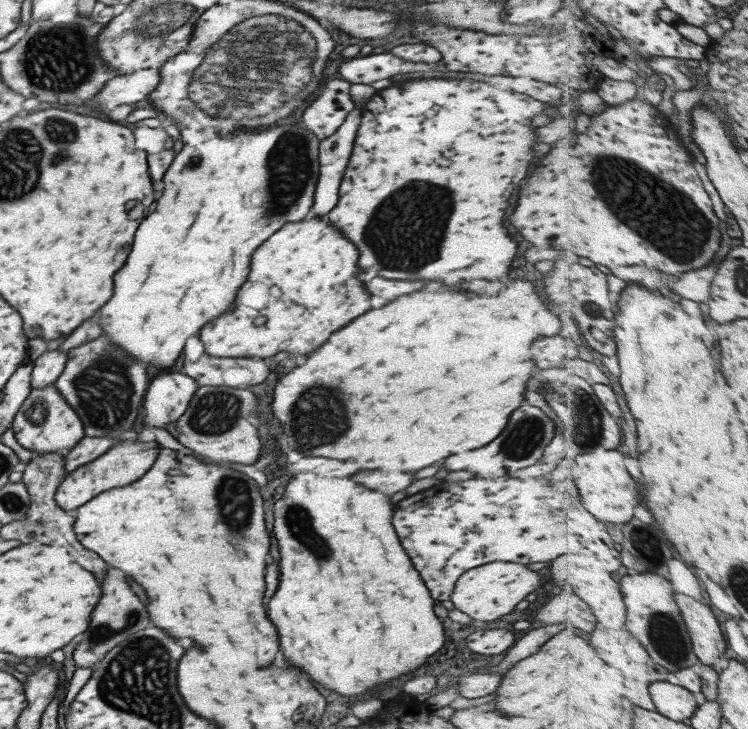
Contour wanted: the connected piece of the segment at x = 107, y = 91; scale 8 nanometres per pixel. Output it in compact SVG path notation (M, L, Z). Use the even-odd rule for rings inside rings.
M160 68L142 69L132 74L114 75L98 94L96 104L89 104L98 110L110 112L120 104L134 104L149 98L160 82Z

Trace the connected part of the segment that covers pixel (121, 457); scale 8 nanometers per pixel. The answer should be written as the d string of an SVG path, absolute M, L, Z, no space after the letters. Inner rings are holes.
M142 438L124 439L110 447L102 456L96 457L96 460L76 468L74 472L68 473L57 488L56 502L69 513L74 511L88 500L92 500L101 492L132 484L143 474L146 474L154 465L158 452L161 451L160 444L157 441L144 442Z

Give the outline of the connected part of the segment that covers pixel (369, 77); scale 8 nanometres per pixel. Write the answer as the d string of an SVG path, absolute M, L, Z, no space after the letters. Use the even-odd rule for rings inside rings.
M391 53L357 56L339 67L341 78L351 84L371 84L396 74L439 68L439 64L410 62Z

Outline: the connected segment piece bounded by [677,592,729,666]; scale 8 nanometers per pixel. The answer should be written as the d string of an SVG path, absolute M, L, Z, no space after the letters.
M677 592L677 599L683 608L683 615L691 630L701 662L708 666L716 666L718 659L722 660L729 648L727 634L724 634L716 614L709 605L688 594Z

